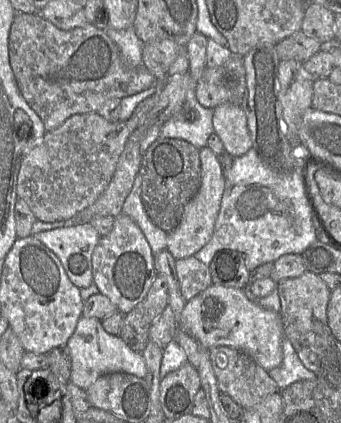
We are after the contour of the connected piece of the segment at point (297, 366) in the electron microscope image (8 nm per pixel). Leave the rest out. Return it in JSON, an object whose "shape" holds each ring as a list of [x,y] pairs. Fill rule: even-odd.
{"shape":[[[288,338],[282,341],[283,360],[279,367],[268,371],[280,390],[302,380],[315,380],[317,376],[307,369]]]}

